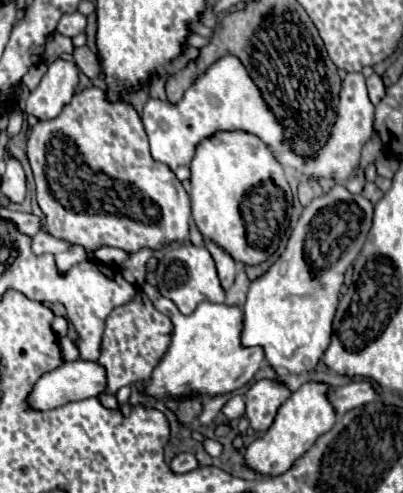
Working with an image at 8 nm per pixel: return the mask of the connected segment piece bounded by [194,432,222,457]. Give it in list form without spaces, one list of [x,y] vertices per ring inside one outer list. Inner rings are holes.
[[[194,432],[194,438],[203,444],[206,452],[212,457],[217,457],[222,453],[222,445],[216,439],[205,438],[199,432]]]

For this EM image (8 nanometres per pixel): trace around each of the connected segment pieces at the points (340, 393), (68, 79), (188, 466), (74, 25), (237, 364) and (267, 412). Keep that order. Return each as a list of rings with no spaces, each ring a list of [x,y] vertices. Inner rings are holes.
[[[350,382],[346,386],[334,388],[328,392],[328,400],[334,406],[338,416],[344,416],[348,410],[370,404],[378,398],[378,394],[372,390],[368,382]]]
[[[56,60],[48,64],[48,72],[26,100],[26,114],[38,120],[52,120],[60,116],[62,108],[72,100],[78,84],[78,68],[74,62]]]
[[[182,452],[182,454],[178,454],[178,456],[170,462],[170,468],[172,468],[174,472],[178,472],[178,474],[190,472],[190,470],[198,468],[198,460],[196,460],[196,456],[190,454],[190,452]]]
[[[72,12],[72,14],[64,14],[60,18],[56,32],[60,32],[62,36],[68,36],[68,38],[74,38],[80,32],[84,32],[84,28],[86,28],[86,18],[80,12]]]
[[[144,284],[144,292],[154,302],[154,306],[172,320],[174,326],[166,354],[154,368],[150,380],[144,384],[144,396],[154,400],[184,400],[192,396],[216,398],[246,386],[260,370],[264,352],[260,352],[260,348],[240,348],[240,308],[226,304],[200,304],[194,314],[184,316],[170,300],[164,300],[154,286]]]
[[[260,380],[252,384],[252,388],[246,392],[246,418],[252,426],[252,430],[264,434],[274,418],[278,408],[290,398],[290,390],[282,384]]]

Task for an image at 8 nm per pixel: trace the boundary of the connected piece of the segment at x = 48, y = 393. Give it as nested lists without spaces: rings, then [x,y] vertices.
[[[76,360],[76,362],[64,362],[62,366],[54,368],[52,372],[46,372],[30,390],[26,402],[32,410],[52,410],[52,408],[60,408],[68,402],[76,402],[76,400],[84,400],[90,396],[98,396],[100,388],[104,388],[104,368],[100,368],[100,364],[96,362],[84,362],[84,360]]]

